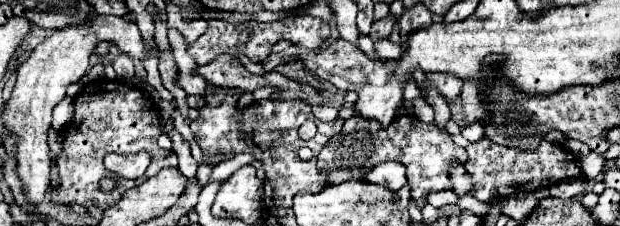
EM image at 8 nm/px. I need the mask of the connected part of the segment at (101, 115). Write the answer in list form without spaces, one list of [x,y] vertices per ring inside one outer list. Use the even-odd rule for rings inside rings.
[[[97,80],[83,88],[75,98],[75,116],[71,126],[63,132],[63,156],[57,160],[61,174],[61,186],[51,190],[55,204],[81,204],[85,208],[99,206],[109,208],[117,204],[125,190],[139,184],[139,180],[117,178],[103,166],[103,158],[109,152],[139,152],[147,150],[151,154],[151,164],[141,180],[155,176],[161,168],[175,168],[177,156],[171,150],[157,146],[157,136],[163,132],[157,106],[129,82],[107,82]],[[105,176],[117,178],[117,188],[113,192],[99,190],[99,180]]]

